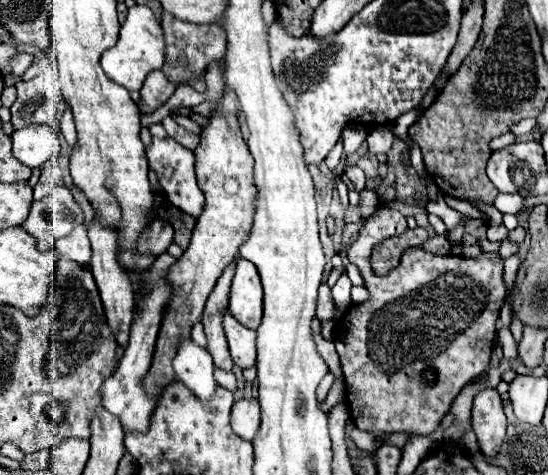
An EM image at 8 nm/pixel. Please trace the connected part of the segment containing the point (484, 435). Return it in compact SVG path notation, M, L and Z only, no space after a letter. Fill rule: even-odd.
M495 388L479 390L473 398L473 430L485 456L497 456L505 438L505 426L507 420L499 392Z

